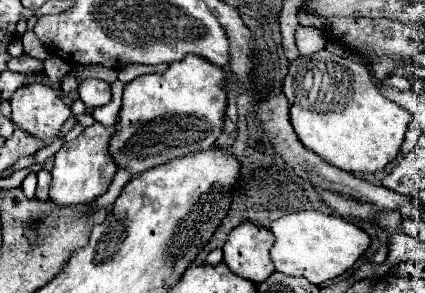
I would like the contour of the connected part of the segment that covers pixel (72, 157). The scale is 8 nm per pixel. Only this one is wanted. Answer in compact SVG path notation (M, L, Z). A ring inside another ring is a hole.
M95 122L93 126L87 126L75 140L65 142L61 150L55 154L55 166L51 170L51 188L49 188L49 198L57 206L79 206L79 204L91 204L97 196L105 194L117 166L113 158L107 152L109 138L113 136L113 126L105 128L103 124Z

